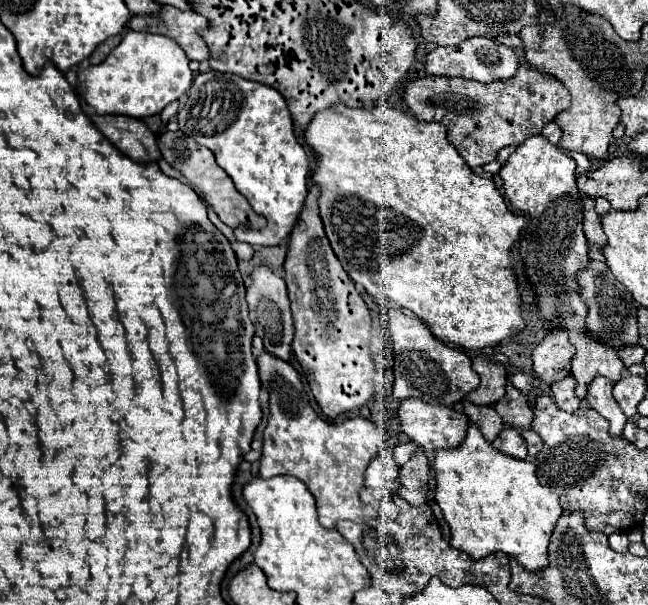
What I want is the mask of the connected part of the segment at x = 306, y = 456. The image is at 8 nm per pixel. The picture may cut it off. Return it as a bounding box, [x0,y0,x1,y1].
[256,351,398,529]

